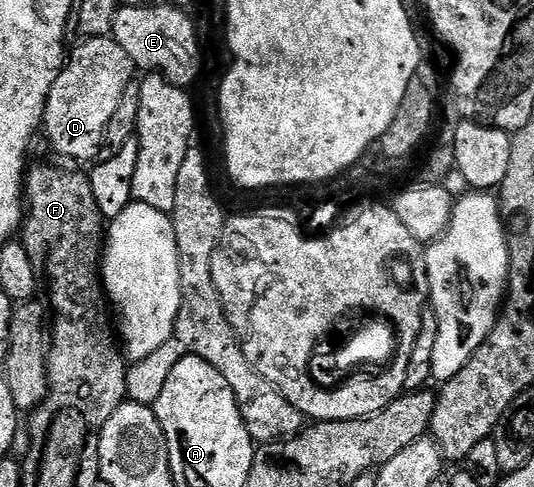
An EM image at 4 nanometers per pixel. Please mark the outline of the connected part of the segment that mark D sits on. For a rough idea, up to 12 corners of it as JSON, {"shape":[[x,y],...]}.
{"shape":[[112,36],[64,59],[43,134],[65,158],[102,157],[134,81]]}

